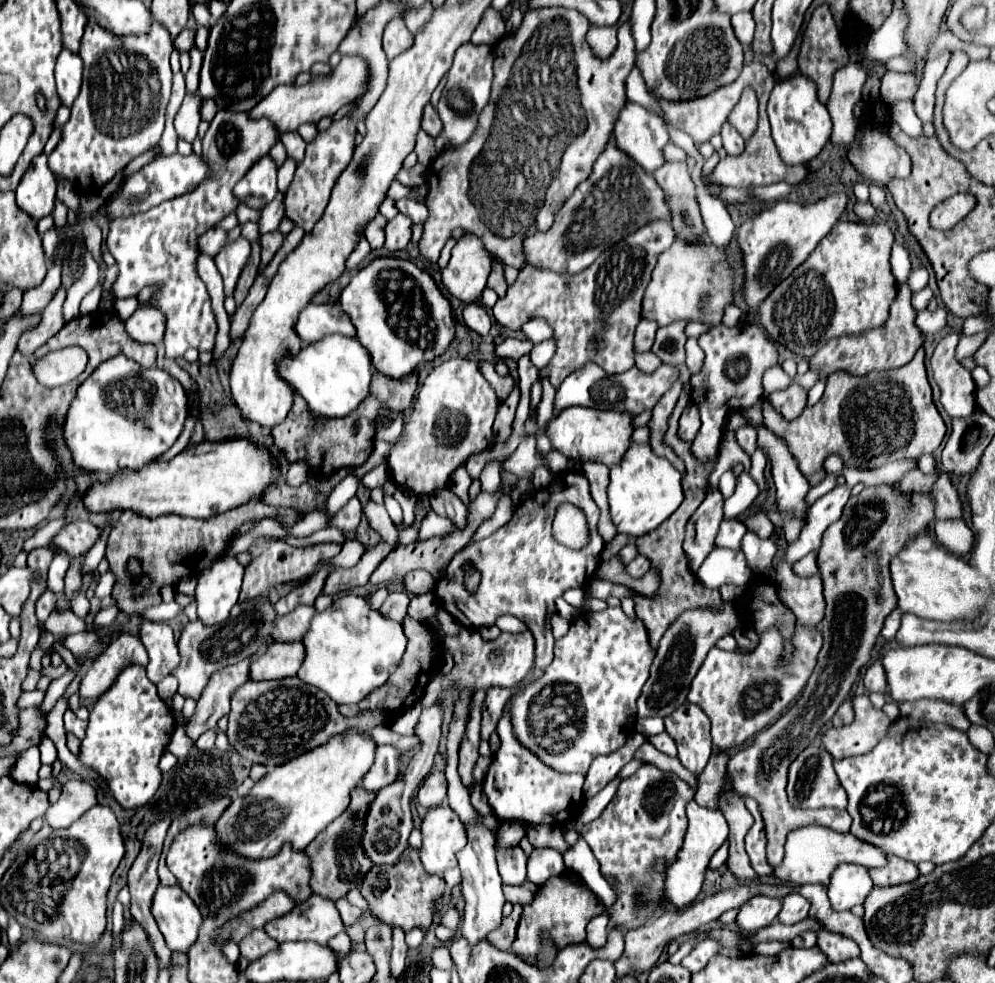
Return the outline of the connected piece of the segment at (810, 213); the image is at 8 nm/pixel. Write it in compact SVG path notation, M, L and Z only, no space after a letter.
M832 193L808 205L794 201L778 201L770 209L764 209L750 221L742 223L742 227L738 229L738 243L744 253L746 267L744 297L750 307L756 309L780 281L784 281L798 265L806 261L806 257L836 225L846 205L848 205L846 193Z

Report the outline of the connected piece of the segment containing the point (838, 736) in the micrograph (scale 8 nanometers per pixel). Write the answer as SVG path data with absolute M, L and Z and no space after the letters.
M854 695L854 721L846 727L828 727L822 735L822 745L834 759L870 753L890 729L890 719L884 711L873 707L867 695Z

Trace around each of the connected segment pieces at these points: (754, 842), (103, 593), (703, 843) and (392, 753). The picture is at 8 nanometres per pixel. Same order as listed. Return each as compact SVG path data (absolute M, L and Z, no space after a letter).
M746 799L746 807L754 815L754 825L746 833L746 853L748 853L752 869L756 873L768 873L770 875L772 867L768 865L768 859L766 859L766 835L764 835L766 831L764 831L764 821L762 821L758 801Z
M108 571L104 575L100 575L98 579L98 585L96 585L96 597L98 599L104 599L112 593L112 587L114 587L114 575Z
M692 801L686 809L686 815L688 818L688 831L686 831L684 843L678 851L678 859L666 871L664 899L662 899L662 905L660 905L656 915L664 913L668 909L682 909L682 907L690 905L696 899L696 895L700 893L700 887L702 887L702 881L704 881L704 875L708 871L708 863L710 863L712 855L722 847L722 843L728 837L728 823L726 823L724 813L719 809L704 809L696 801Z
M378 745L376 747L376 759L372 769L362 777L362 783L358 787L364 787L366 791L380 791L384 785L390 785L398 777L398 755L400 751L392 745Z

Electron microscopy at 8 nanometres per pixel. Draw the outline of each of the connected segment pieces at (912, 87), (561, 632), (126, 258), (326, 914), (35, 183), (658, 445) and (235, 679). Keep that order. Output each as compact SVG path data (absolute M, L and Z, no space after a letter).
M888 71L884 77L882 77L882 89L880 89L880 97L892 105L896 101L902 101L902 99L912 99L916 89L920 85L920 79L910 75L910 73L894 73L894 71Z
M554 613L554 615L552 615L550 623L552 623L552 633L554 633L554 639L564 637L564 635L566 635L566 631L568 631L568 627L570 627L570 621L566 621L566 619L564 619L564 617L560 617L558 613Z
M218 111L216 117L210 121L210 127L202 139L202 161L208 165L208 177L188 195L180 195L178 199L164 201L158 207L152 207L148 213L138 213L132 217L120 217L110 223L108 237L106 237L106 247L116 259L118 265L118 279L112 285L112 299L124 299L124 297L134 297L138 295L140 289L144 287L154 287L154 295L150 303L166 315L166 331L164 331L164 347L166 355L176 359L186 353L186 349L194 347L198 351L212 351L214 349L214 339L216 339L216 317L210 307L210 295L202 283L202 279L196 273L196 257L198 257L198 239L220 225L220 221L232 213L238 207L238 199L234 197L232 189L234 185L246 175L246 171L258 161L262 155L266 155L272 145L278 141L278 129L268 121L268 119L258 119L252 121L246 117L246 113L236 113L236 111Z
M312 895L306 903L296 905L288 915L272 919L264 925L264 931L276 939L284 941L316 941L326 945L328 939L344 929L340 913L330 899Z
M42 153L34 157L34 163L30 163L26 175L20 179L16 187L16 201L22 211L26 211L34 219L40 219L52 213L54 197L56 197L54 173L50 171L46 155Z
M674 383L674 387L660 399L660 403L654 407L652 411L652 417L648 421L648 427L650 427L650 447L656 455L660 457L666 457L682 475L684 475L684 465L682 465L682 459L678 459L672 451L672 447L668 447L664 443L664 433L666 433L666 427L668 427L668 419L672 415L672 409L674 409L674 403L678 401L680 397L680 391L682 391L682 385L680 383Z
M264 643L260 647L260 651L256 655L252 655L250 659L244 659L242 663L234 663L230 667L224 667L222 671L218 671L216 675L210 677L210 683L206 685L206 689L202 691L202 697L198 699L196 705L196 713L192 717L192 721L186 725L186 731L192 739L198 739L204 731L216 727L218 719L222 715L230 713L230 697L232 693L248 681L248 671L250 671L250 663L254 659L258 659L266 647L270 643Z

